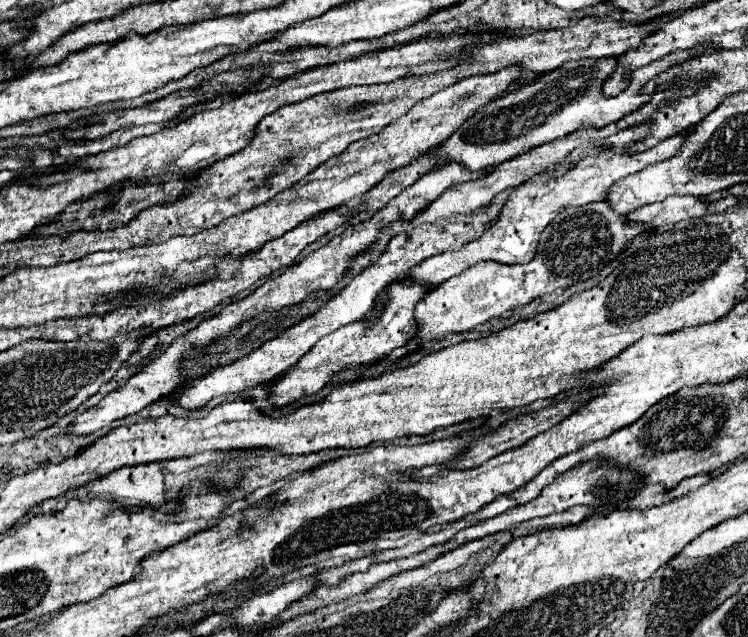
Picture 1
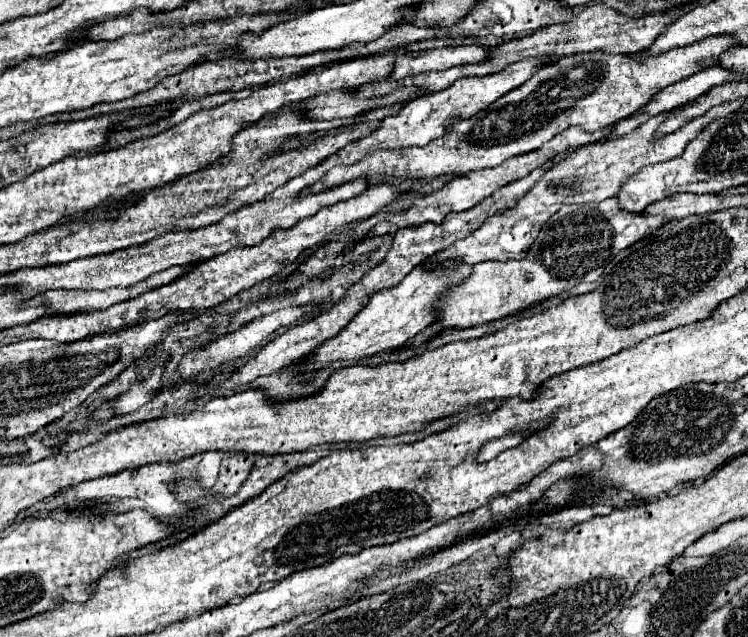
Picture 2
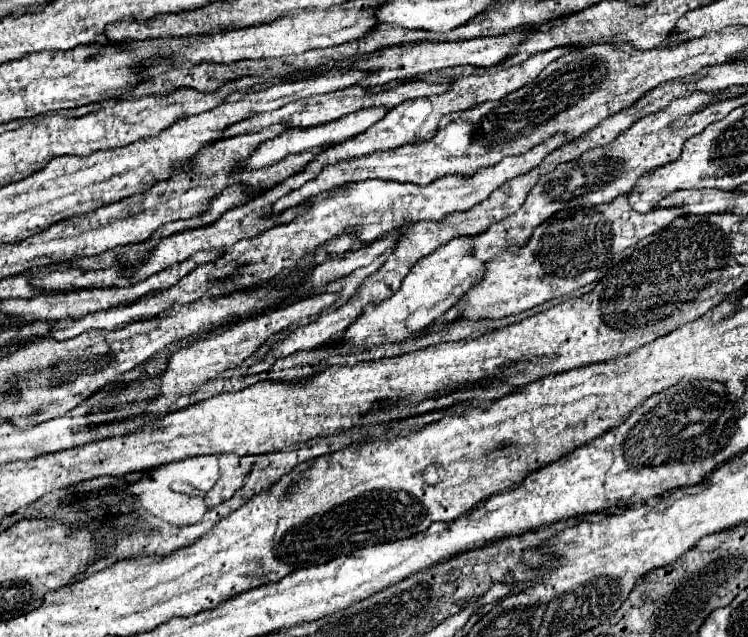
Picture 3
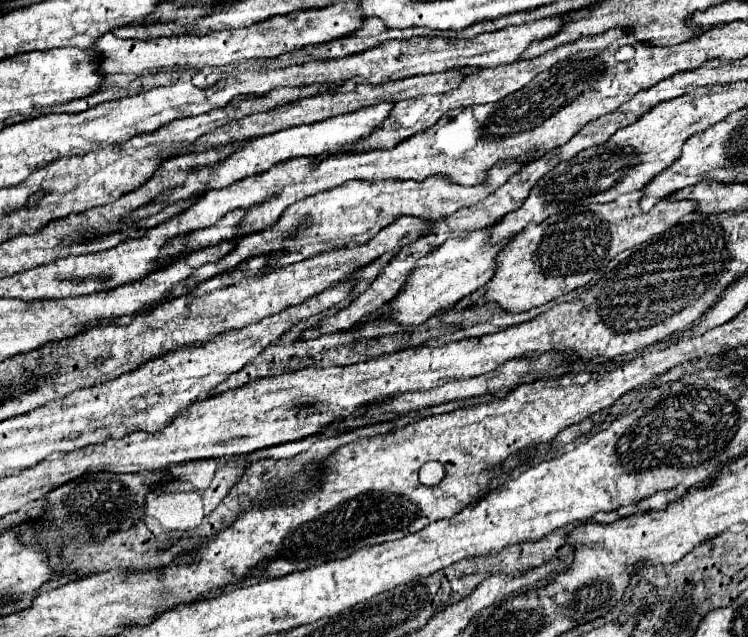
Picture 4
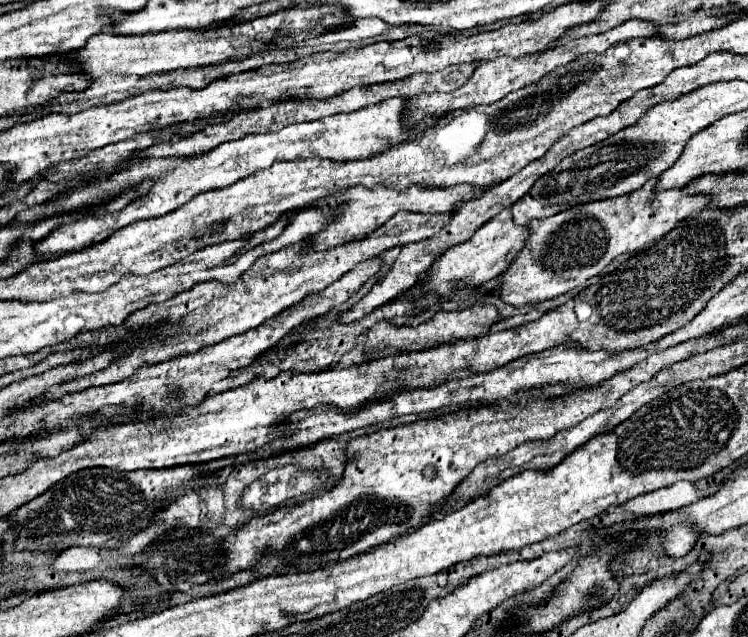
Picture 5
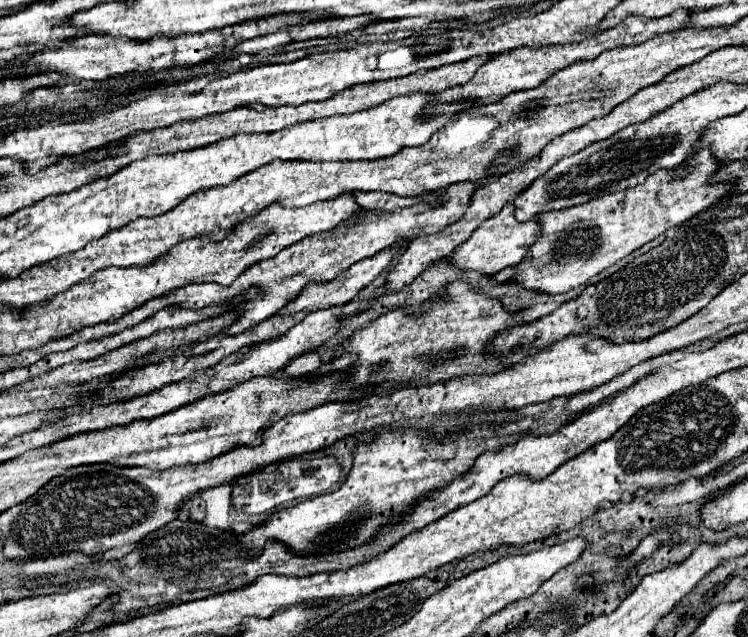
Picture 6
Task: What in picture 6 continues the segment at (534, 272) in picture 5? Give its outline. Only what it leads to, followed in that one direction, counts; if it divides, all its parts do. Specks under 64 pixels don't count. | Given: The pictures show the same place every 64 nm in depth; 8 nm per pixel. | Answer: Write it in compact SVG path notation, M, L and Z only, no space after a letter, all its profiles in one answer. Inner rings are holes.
M702 148L688 166L656 172L654 176L648 176L644 184L626 188L626 192L612 192L580 206L542 214L542 236L532 246L532 252L518 264L518 272L512 280L524 288L548 294L562 294L586 284L592 276L646 242L662 236L668 228L674 228L724 200L730 194L730 184L710 184L716 168L722 168L722 164L712 160L710 152Z

